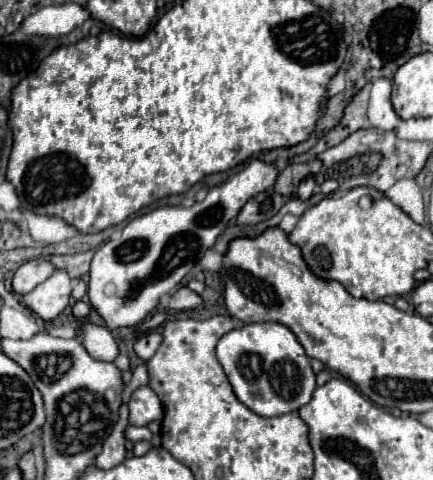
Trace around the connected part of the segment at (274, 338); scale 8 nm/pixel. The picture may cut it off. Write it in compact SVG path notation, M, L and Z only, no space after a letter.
M251 323L251 325L245 325L243 329L229 331L217 343L217 359L223 365L237 399L245 403L251 411L263 417L275 417L275 415L301 409L305 403L311 401L311 395L317 387L315 373L311 369L311 363L309 363L309 357L305 355L303 345L297 341L295 333L281 323Z

